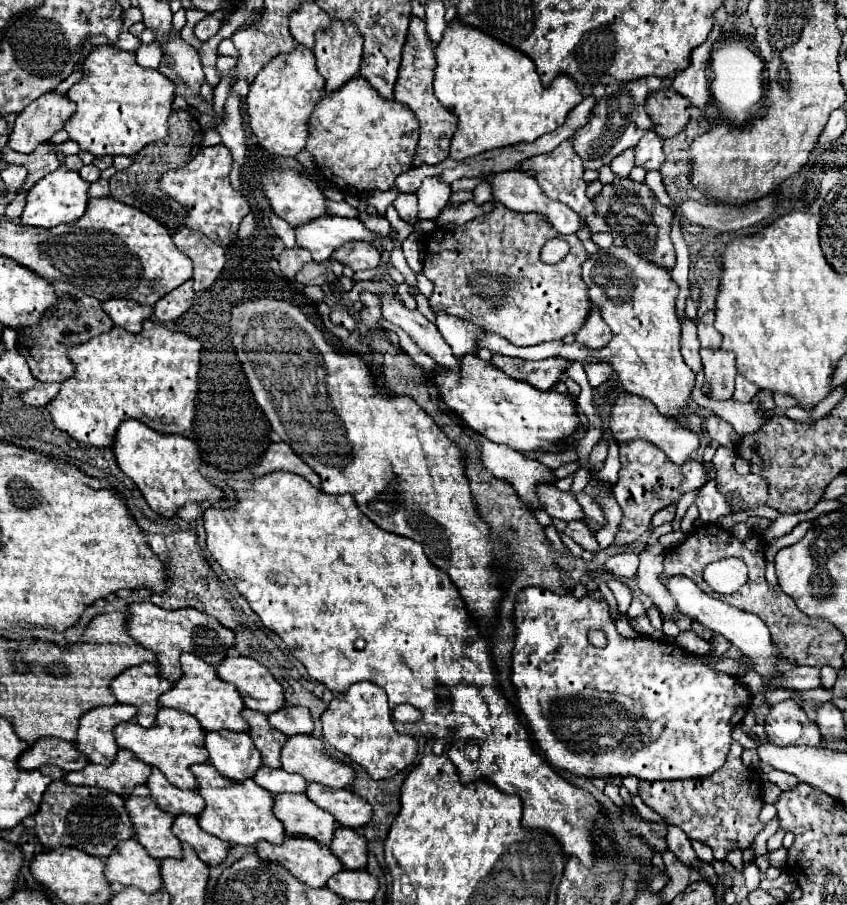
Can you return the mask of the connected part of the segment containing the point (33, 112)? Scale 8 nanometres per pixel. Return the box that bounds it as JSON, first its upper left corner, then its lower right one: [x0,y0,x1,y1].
[9,91,75,153]

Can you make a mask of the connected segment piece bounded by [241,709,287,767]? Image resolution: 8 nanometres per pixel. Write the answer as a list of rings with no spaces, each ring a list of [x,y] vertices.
[[[243,709],[241,717],[249,723],[249,735],[251,735],[257,751],[261,753],[263,765],[267,765],[267,767],[281,767],[279,753],[281,753],[281,747],[283,747],[287,737],[281,731],[273,729],[269,725],[267,717],[263,713],[259,713],[259,711]]]

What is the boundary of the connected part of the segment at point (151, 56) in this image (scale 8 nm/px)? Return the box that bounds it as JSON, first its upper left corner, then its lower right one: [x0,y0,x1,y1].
[135,43,161,69]

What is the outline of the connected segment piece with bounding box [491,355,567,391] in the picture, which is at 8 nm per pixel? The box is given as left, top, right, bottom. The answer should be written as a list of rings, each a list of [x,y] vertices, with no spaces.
[[[493,355],[491,363],[503,373],[507,373],[509,377],[527,381],[541,391],[551,389],[559,379],[563,379],[563,369],[567,365],[567,361],[561,357],[545,359],[545,361],[523,361],[505,355]]]

